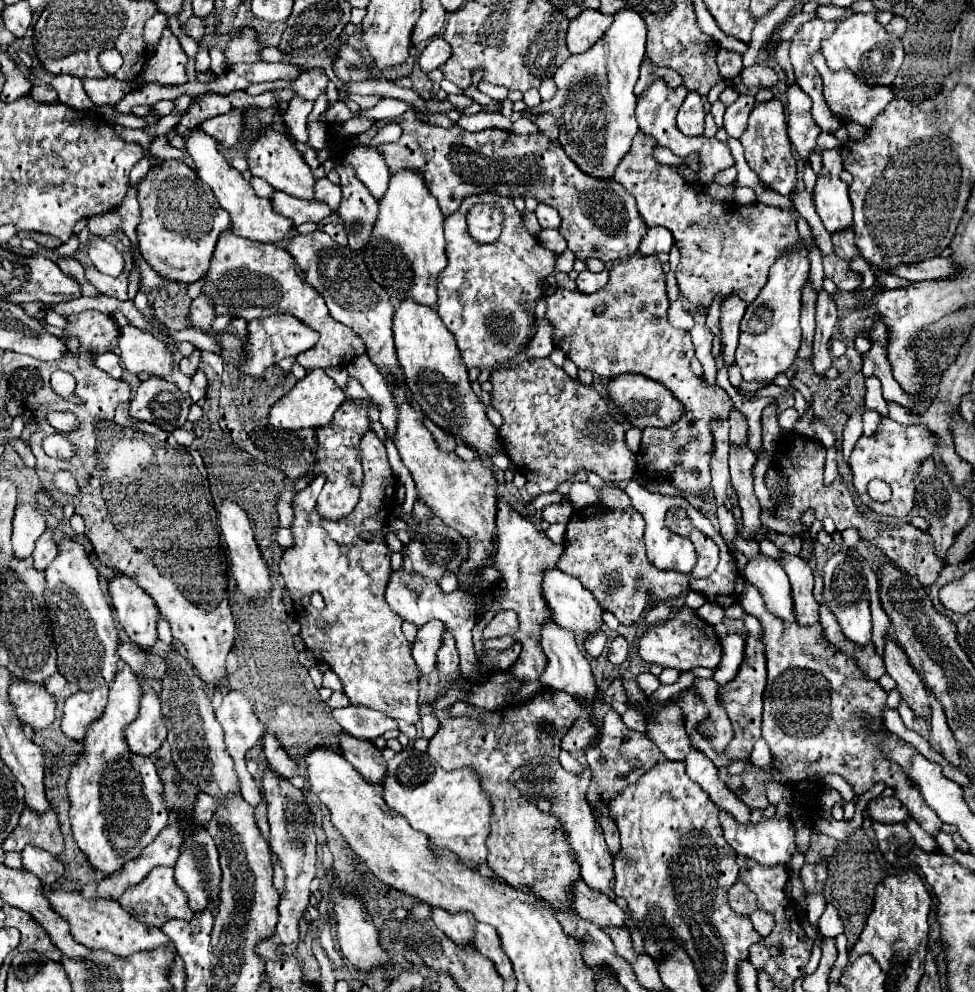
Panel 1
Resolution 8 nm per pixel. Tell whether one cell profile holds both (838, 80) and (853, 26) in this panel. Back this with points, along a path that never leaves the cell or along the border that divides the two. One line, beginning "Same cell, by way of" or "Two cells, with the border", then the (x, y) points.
Two cells, with the border (820, 51), (824, 59), (826, 59), (826, 65), (830, 69), (834, 71), (840, 71), (845, 68), (849, 69), (863, 84), (869, 86), (890, 86)

